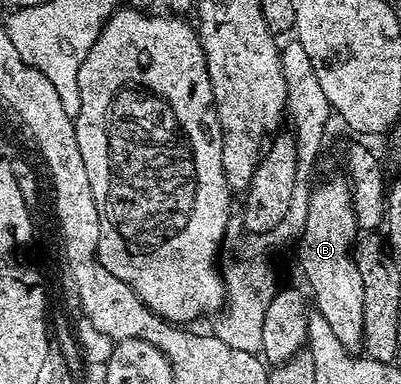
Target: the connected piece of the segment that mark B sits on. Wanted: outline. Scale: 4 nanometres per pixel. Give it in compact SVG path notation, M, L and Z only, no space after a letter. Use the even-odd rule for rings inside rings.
M331 177L310 190L305 229L299 235L297 248L299 269L315 299L314 312L319 313L329 323L333 336L344 348L355 351L363 343L365 287L361 284L361 271L357 271L353 252L357 240L353 190L340 177Z

